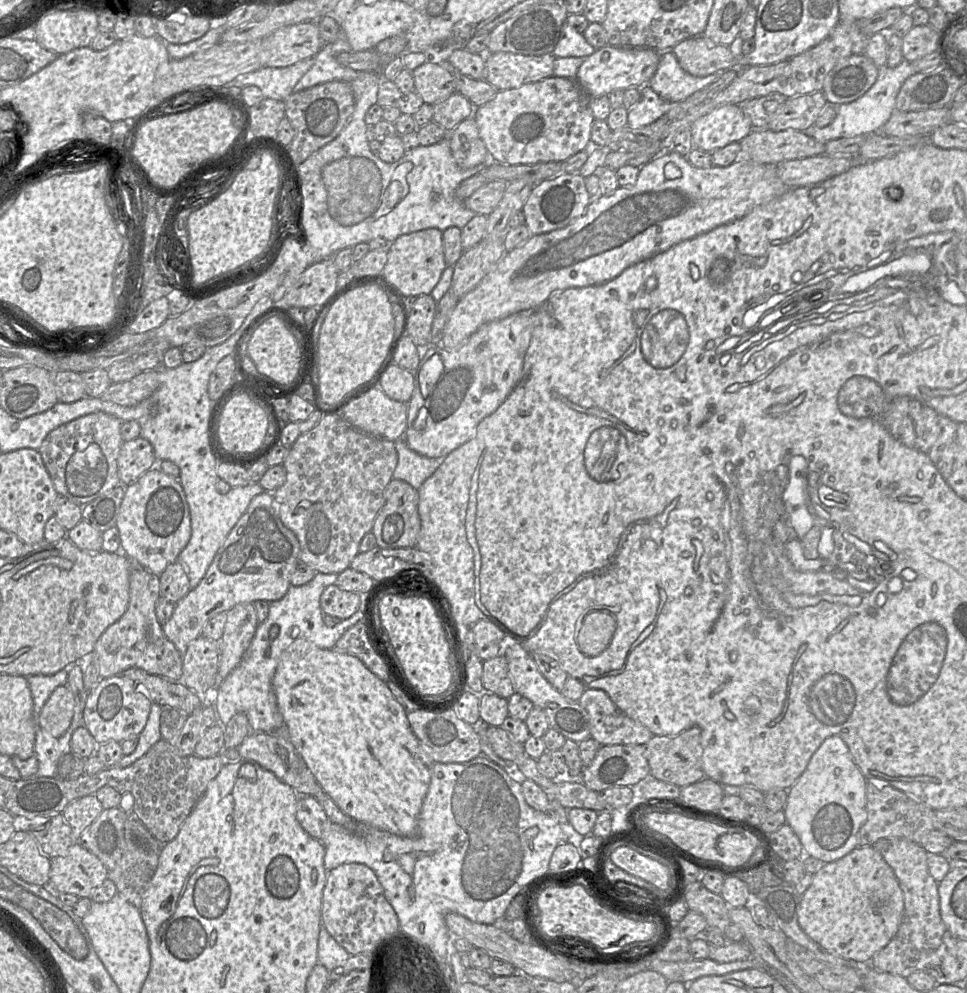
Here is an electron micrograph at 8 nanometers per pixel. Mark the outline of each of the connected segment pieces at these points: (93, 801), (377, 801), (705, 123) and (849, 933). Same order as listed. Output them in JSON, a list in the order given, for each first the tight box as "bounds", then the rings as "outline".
[{"bounds":[62,794,103,841],"outline":[[[94,794],[78,798],[64,808],[62,815],[70,825],[76,841],[103,809],[101,802]]]},{"bounds":[272,639,435,837],"outline":[[[297,639],[282,652],[272,686],[293,746],[341,811],[358,825],[415,837],[435,763],[412,732],[405,709],[394,698],[386,682],[355,656],[321,649],[305,639]]]},{"bounds":[691,105,754,152],"outline":[[[722,105],[699,118],[691,127],[693,149],[713,152],[740,142],[754,130],[740,105]]]},{"bounds":[798,846,903,965],"outline":[[[858,846],[844,857],[825,863],[813,875],[812,883],[800,897],[798,924],[829,953],[858,965],[867,965],[896,935],[903,913],[903,892],[892,868],[873,846]]]}]

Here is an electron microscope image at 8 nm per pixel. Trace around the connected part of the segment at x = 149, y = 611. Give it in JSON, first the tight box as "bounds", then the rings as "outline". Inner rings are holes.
{"bounds":[91,561,183,681],"outline":[[[131,561],[127,610],[102,633],[91,652],[99,665],[101,678],[137,667],[168,680],[182,681],[183,654],[165,636],[155,612],[156,602],[161,596],[159,576]]]}

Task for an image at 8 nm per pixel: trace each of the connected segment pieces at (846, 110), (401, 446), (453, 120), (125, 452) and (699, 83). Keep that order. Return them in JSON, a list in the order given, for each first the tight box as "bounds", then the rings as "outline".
[{"bounds":[808,59,913,143],"outline":[[[905,59],[896,67],[886,65],[878,67],[878,77],[872,87],[857,100],[837,106],[835,119],[823,128],[812,127],[808,134],[815,139],[826,143],[839,138],[853,138],[860,135],[868,135],[881,131],[884,124],[896,110],[896,97],[905,80],[913,75],[912,62]]]},{"bounds":[392,438,445,490],"outline":[[[404,438],[394,441],[398,456],[392,478],[402,480],[418,490],[442,464],[445,457],[428,458],[419,455],[407,445]]]},{"bounds":[432,92,475,132],"outline":[[[455,92],[447,99],[432,105],[432,121],[446,132],[451,132],[459,123],[473,116],[475,107],[463,95]]]},{"bounds":[117,438,157,486],"outline":[[[143,438],[123,442],[117,459],[120,484],[127,486],[157,465],[151,443]]]},{"bounds":[648,50,720,103],"outline":[[[671,50],[660,53],[659,64],[648,82],[660,97],[670,103],[680,103],[717,80],[720,73],[696,77],[685,72]]]}]

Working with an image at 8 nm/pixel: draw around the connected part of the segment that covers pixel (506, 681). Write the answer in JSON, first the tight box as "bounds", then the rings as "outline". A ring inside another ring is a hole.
{"bounds":[482,655,514,699],"outline":[[[504,655],[483,661],[482,682],[485,692],[491,692],[502,698],[508,699],[514,688],[510,678],[508,664]]]}

